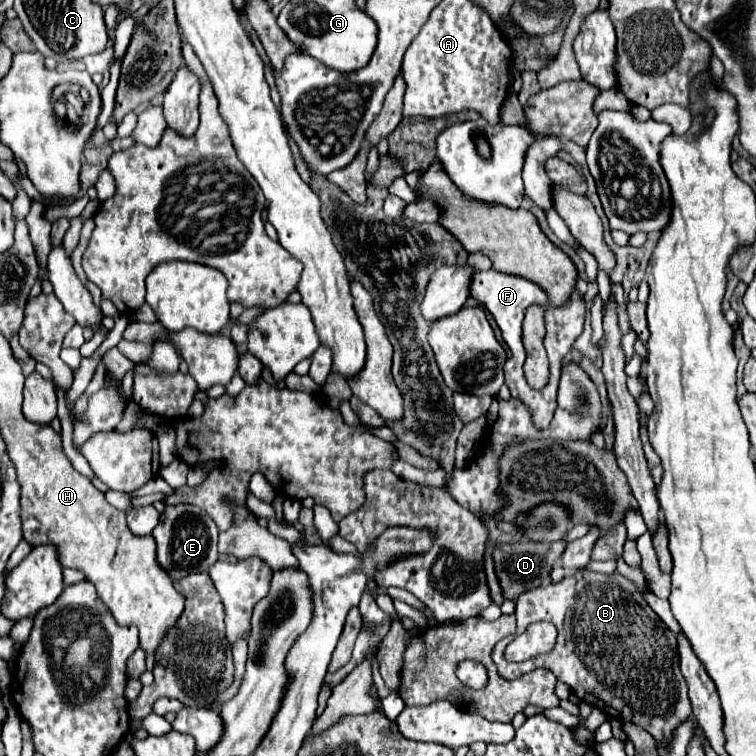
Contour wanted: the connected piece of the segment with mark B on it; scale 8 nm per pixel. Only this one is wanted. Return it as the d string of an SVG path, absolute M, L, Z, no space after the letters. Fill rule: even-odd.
M586 569L576 571L574 575L564 577L558 583L548 583L546 587L538 587L522 593L516 599L514 615L518 619L516 633L522 633L534 621L552 621L560 637L558 637L558 645L550 655L534 657L524 663L504 661L504 647L508 645L508 639L498 641L492 651L492 661L496 663L500 677L516 679L538 667L546 667L556 675L556 679L564 681L580 701L586 701L602 709L606 715L614 719L632 721L644 727L660 745L668 745L672 741L672 731L692 715L686 679L680 671L676 635L666 625L662 627L662 619L652 611L652 607L646 603L638 587L624 575L620 573L604 575Z

